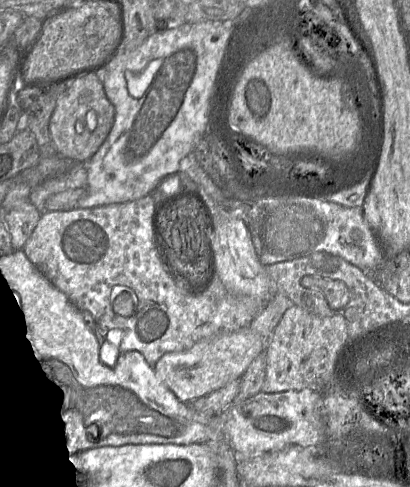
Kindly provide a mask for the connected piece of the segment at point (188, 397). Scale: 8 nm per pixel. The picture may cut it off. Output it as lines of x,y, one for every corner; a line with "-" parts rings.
247,326
231,333
216,335
201,340
189,350
166,353
155,363
153,369
156,377
170,389
181,402
191,403
212,391
224,387
230,381
241,378
250,363
266,350
268,340
269,338
261,337

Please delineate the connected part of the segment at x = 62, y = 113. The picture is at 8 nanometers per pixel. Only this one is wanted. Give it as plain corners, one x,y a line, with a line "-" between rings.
86,74
67,82
67,89
59,97
50,119
50,133
58,154
76,163
87,163
108,137
114,124
114,118
114,106
107,98
103,83
97,74

